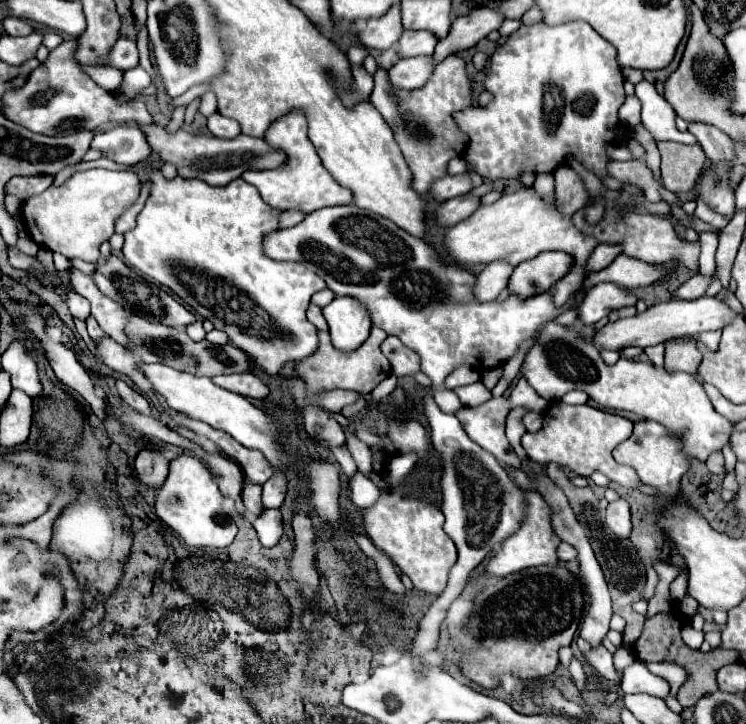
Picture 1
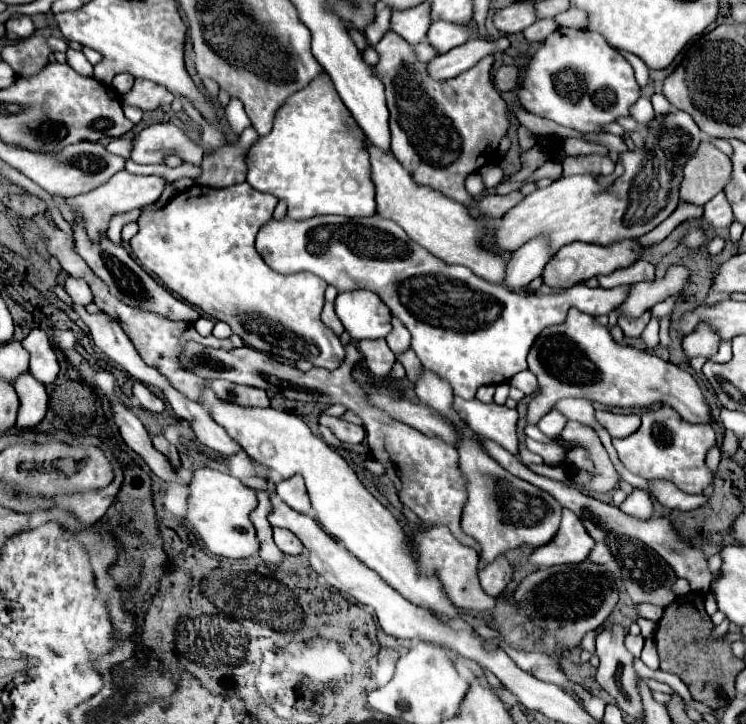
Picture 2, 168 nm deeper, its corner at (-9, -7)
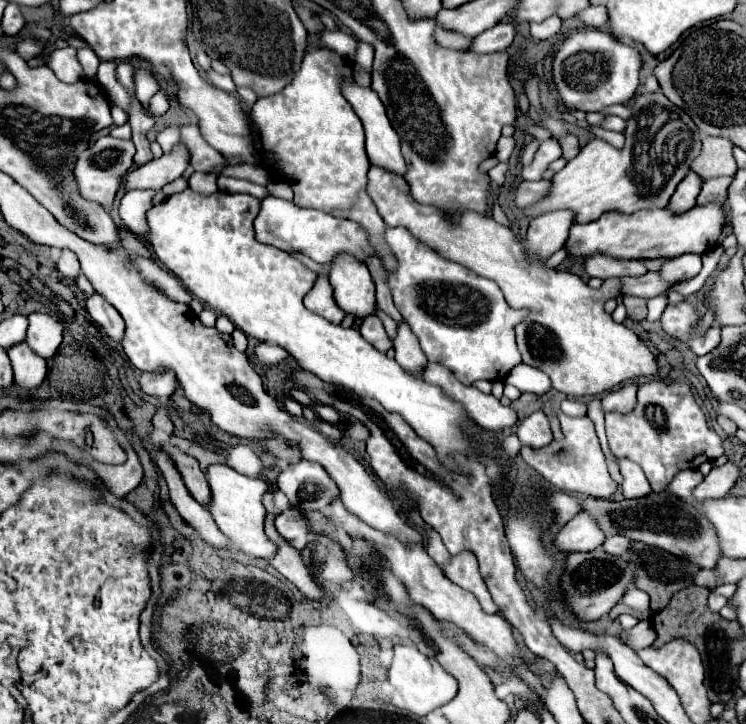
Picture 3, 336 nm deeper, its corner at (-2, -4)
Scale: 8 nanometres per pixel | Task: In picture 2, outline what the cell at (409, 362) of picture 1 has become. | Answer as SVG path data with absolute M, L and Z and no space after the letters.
M393 319L393 331L387 335L387 343L395 355L401 355L411 347L411 335L401 323L397 323L397 319Z

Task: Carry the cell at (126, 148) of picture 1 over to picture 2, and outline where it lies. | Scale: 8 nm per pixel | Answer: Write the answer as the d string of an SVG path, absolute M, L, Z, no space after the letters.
M155 123L133 137L131 161L141 165L163 163L167 155L181 155L187 163L201 163L203 149L195 145L179 127L171 123Z

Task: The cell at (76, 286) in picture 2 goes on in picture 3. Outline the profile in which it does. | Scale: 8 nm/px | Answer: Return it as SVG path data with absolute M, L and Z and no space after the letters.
M64 248L60 250L60 258L58 258L58 270L64 278L76 278L78 272L80 272L80 264L78 264L78 258L72 250Z

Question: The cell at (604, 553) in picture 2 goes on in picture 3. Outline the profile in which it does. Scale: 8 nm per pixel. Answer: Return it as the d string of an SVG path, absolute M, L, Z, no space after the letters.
M608 536L608 540L602 544L602 548L610 554L628 554L632 548L632 540L626 536Z

